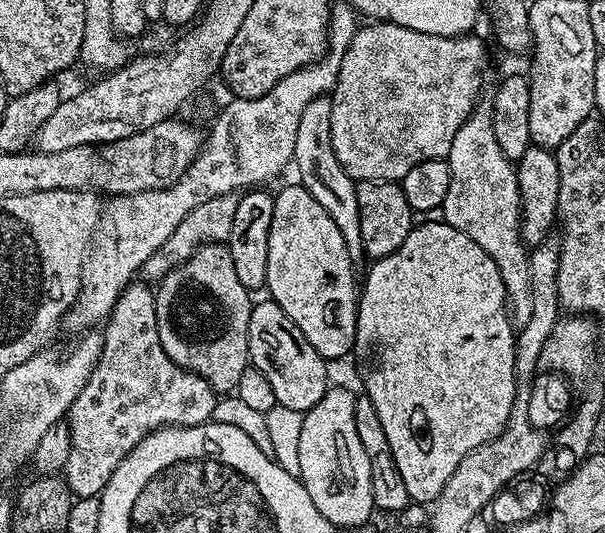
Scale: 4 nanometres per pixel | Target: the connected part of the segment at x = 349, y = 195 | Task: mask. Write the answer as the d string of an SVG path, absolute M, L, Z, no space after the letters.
M317 96L304 107L299 130L296 131L292 163L298 171L299 182L328 211L333 223L339 227L350 260L355 265L360 265L362 261L365 262L366 251L363 249L363 235L360 232L359 195L354 178L344 171L343 165L336 159L335 148L331 145L332 101L331 96Z

